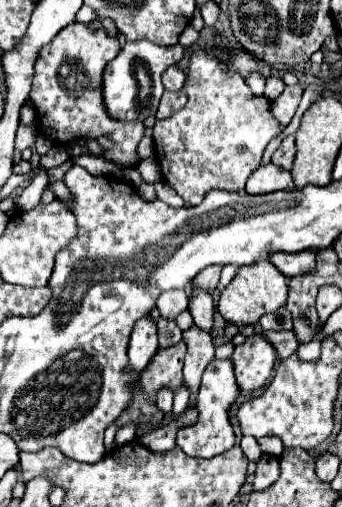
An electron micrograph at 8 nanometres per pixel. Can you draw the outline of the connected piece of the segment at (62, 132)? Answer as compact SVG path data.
M82 22L70 24L50 44L42 48L40 60L36 62L30 102L36 108L40 132L54 128L56 140L60 144L68 144L78 138L98 140L100 136L104 136L112 140L114 146L104 148L102 158L118 166L134 168L140 162L136 148L144 136L144 124L140 120L116 122L116 118L108 114L102 96L102 72L106 64L118 56L118 52L120 52L118 38L110 36L106 28L92 30L88 24Z

